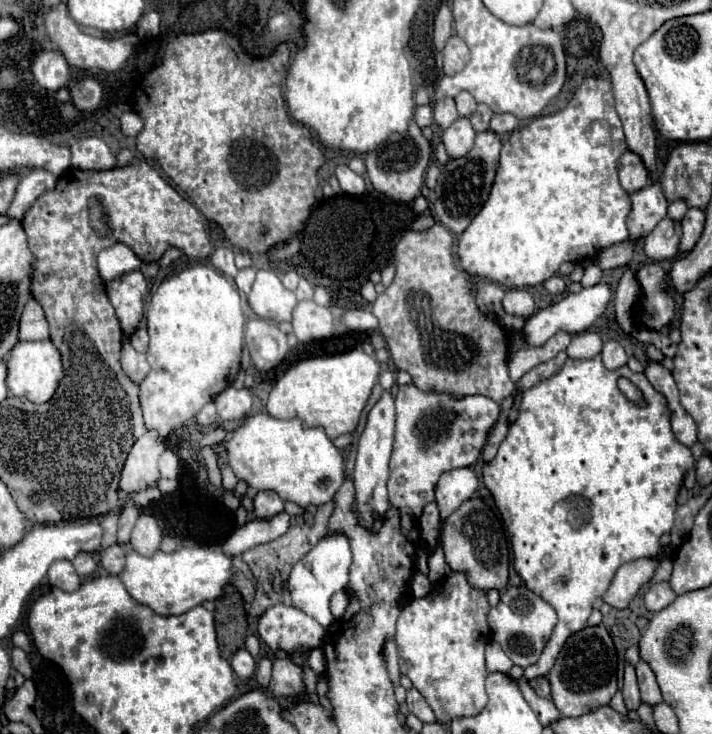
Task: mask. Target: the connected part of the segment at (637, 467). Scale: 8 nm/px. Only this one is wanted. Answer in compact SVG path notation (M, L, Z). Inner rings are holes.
M597 354L595 358L589 358L589 360L573 360L573 358L567 358L565 366L553 374L551 378L539 382L537 386L529 388L523 392L521 396L521 404L519 404L519 416L515 420L515 424L509 426L509 432L505 436L505 440L501 442L499 446L499 452L497 456L483 466L483 482L487 486L487 490L493 494L495 498L495 506L499 508L501 512L501 518L503 518L503 524L507 526L509 530L509 536L511 536L511 548L513 548L513 566L517 570L517 574L523 578L525 586L529 590L533 590L535 594L539 594L555 612L557 612L557 626L541 654L541 658L527 666L525 668L525 678L539 678L539 676L547 676L547 672L553 668L555 660L557 660L557 654L559 654L559 648L563 648L567 636L571 636L573 632L579 632L579 628L585 628L587 626L587 618L591 616L591 610L593 610L593 602L595 598L603 596L605 590L609 588L611 584L611 578L615 574L615 570L625 564L625 562L631 562L631 560L637 560L637 558L653 558L657 556L657 552L661 550L659 546L659 538L663 534L667 534L671 528L673 528L673 520L675 520L675 510L677 510L677 494L679 494L679 488L683 484L683 476L689 468L695 466L695 460L693 460L693 454L691 450L681 444L673 430L671 430L671 410L667 408L667 400L661 392L657 392L649 380L645 378L645 374L637 374L637 372L631 372L629 366L621 366L617 370L607 370L601 362L601 356ZM619 376L625 376L629 378L633 384L637 384L641 388L641 392L645 394L645 400L647 400L647 406L639 408L635 404L631 404L623 394L621 390L617 388L617 378Z

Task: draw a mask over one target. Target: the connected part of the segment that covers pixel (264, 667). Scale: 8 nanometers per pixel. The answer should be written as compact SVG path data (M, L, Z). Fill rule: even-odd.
M263 656L259 660L259 666L255 670L255 678L257 678L257 682L259 682L261 688L267 688L267 684L271 682L271 666L273 666L273 662L271 662L269 656Z

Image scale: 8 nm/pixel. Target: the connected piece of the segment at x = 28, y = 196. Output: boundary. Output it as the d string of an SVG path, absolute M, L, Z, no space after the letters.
M31 170L29 174L25 174L17 186L17 192L15 192L15 198L11 202L7 216L15 218L15 220L23 220L23 216L31 208L31 204L45 190L51 190L55 186L55 182L57 182L57 176L53 176L47 170Z

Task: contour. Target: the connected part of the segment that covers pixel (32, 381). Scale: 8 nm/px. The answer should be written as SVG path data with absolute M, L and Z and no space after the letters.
M17 342L7 358L7 388L11 396L23 396L35 404L51 400L59 380L63 376L63 364L59 350L49 342Z

